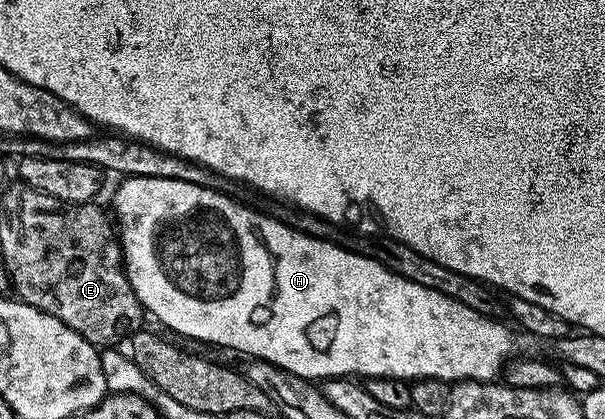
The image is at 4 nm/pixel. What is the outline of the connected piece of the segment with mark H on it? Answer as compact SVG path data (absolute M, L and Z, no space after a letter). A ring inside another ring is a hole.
M128 176L122 181L123 185L115 192L115 212L113 211L114 219L117 221L117 235L121 241L123 249L123 267L127 270L127 281L131 284L131 289L135 291L135 297L138 298L140 304L148 313L151 312L164 324L167 328L172 328L179 336L188 336L191 340L200 340L203 344L216 344L219 348L232 348L235 352L244 352L245 355L251 356L247 358L254 358L255 360L264 360L270 364L276 364L277 367L283 368L286 372L297 374L303 380L310 380L312 382L322 382L330 380L332 376L341 376L344 378L381 378L382 380L406 380L414 382L416 380L446 380L448 382L458 382L461 380L486 380L488 382L494 381L495 376L506 369L509 361L516 355L527 354L534 344L537 344L536 337L528 336L526 334L519 334L516 338L509 329L506 328L506 323L503 320L492 320L489 316L482 316L477 314L477 310L469 310L469 306L461 306L461 302L453 302L453 298L445 298L445 294L437 294L437 290L425 290L425 286L417 286L417 282L409 282L409 278L401 278L397 274L393 274L393 270L389 270L385 266L381 266L369 256L363 255L362 251L355 250L350 252L347 248L342 248L339 244L330 244L332 241L327 238L320 238L318 236L309 236L305 232L300 232L299 229L291 227L290 223L279 220L274 220L271 216L266 216L263 212L254 212L251 208L246 208L243 204L238 204L235 200L230 200L229 197L223 193L223 190L216 190L214 188L206 188L205 186L197 186L193 182L181 182L173 178L145 178L144 176Z

